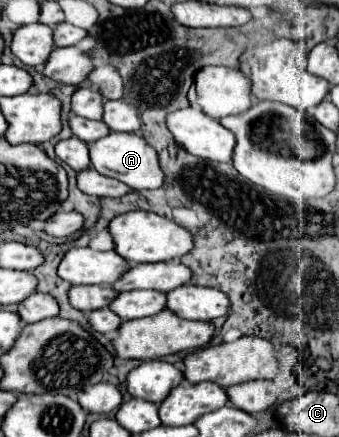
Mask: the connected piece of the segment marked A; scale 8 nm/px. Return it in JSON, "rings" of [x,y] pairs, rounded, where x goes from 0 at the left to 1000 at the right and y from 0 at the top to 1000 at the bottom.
{"rings":[[[327,302],[298,320],[280,320],[263,330],[263,357],[268,380],[322,407],[357,412],[392,435],[428,435],[428,430],[469,430],[481,421],[481,389],[469,384],[463,352],[445,343],[445,334],[410,311],[410,307],[363,307],[363,302]]]}

